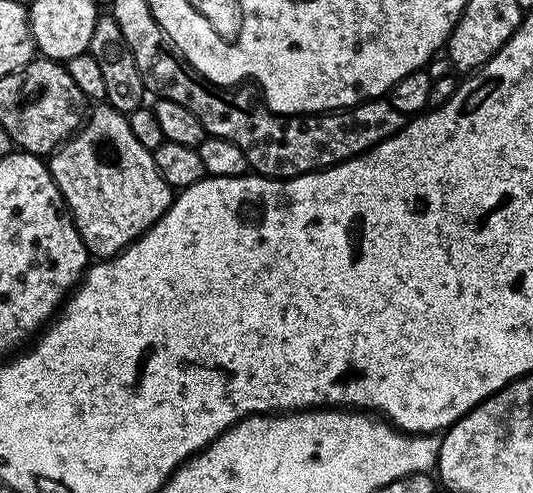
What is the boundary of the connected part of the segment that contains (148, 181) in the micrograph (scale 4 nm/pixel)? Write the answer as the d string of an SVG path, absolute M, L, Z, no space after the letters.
M110 106L92 107L82 128L51 153L49 167L51 177L57 182L63 201L67 203L67 209L75 219L83 245L95 258L116 256L134 240L145 235L171 206L173 190L165 182L165 178L161 178L152 149L137 142L133 130L129 130L127 116Z

